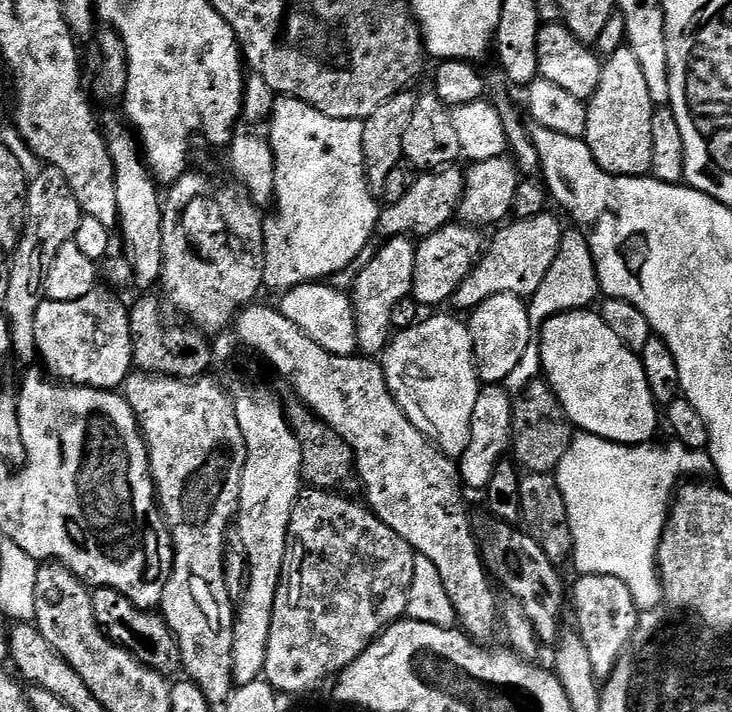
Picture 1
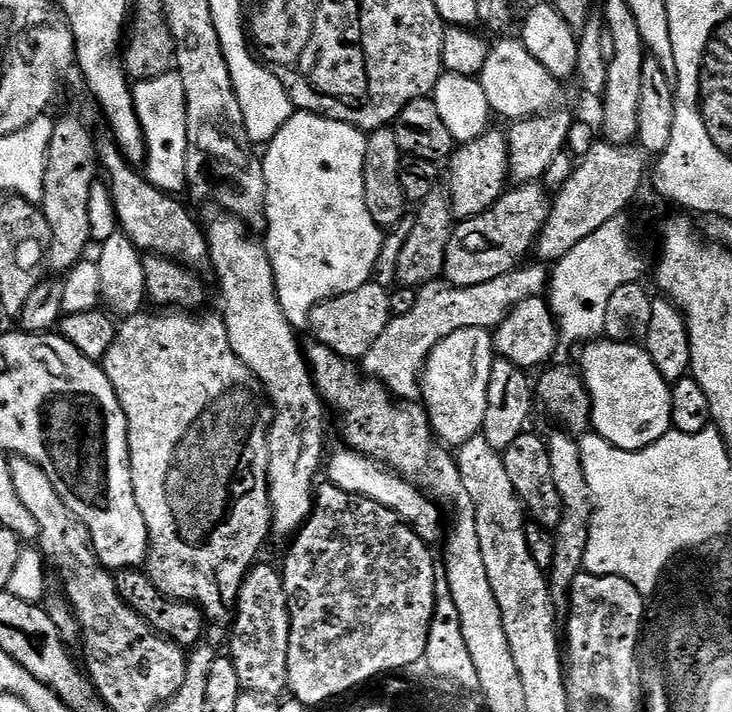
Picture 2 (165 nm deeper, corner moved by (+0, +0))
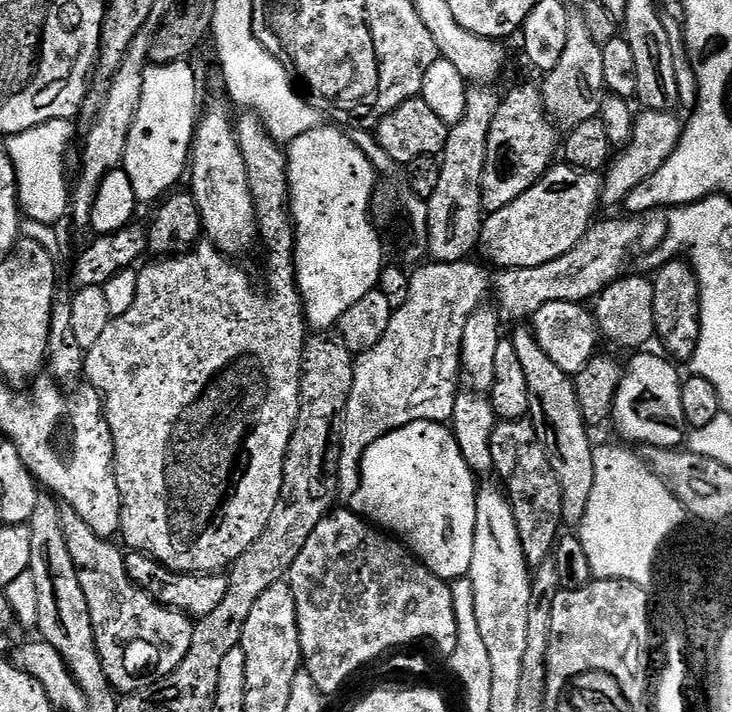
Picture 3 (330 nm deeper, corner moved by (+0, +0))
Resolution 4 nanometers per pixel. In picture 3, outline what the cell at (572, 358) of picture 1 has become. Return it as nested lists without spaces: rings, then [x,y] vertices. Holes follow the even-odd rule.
[[[640,350],[624,368],[624,377],[618,386],[612,407],[612,420],[616,428],[628,440],[637,440],[640,446],[652,445],[658,448],[679,449],[686,440],[686,421],[682,410],[682,376],[676,373],[677,365],[663,355],[655,356],[649,350]]]

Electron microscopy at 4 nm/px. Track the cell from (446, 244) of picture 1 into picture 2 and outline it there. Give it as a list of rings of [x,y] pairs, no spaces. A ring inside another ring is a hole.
[[[533,182],[509,187],[497,204],[469,220],[459,221],[448,233],[443,279],[456,288],[478,286],[517,267],[525,259],[523,256],[533,251],[536,237],[548,220],[550,196],[544,193],[542,185]]]

